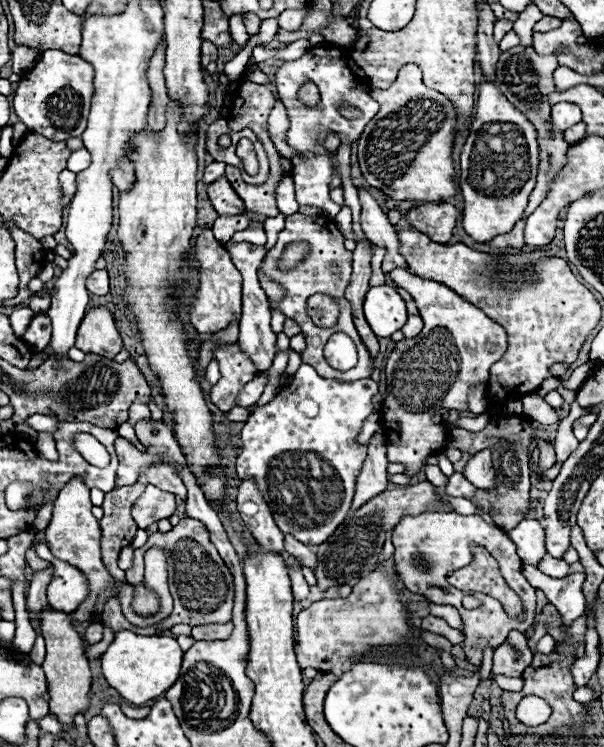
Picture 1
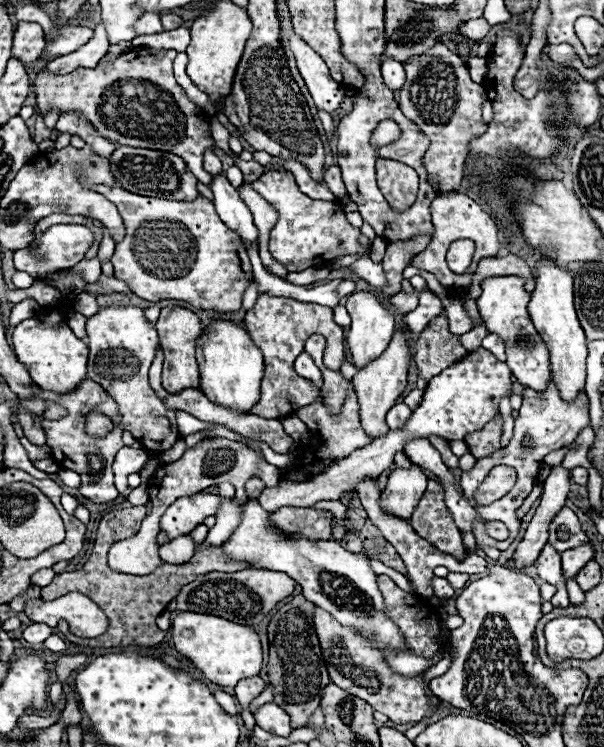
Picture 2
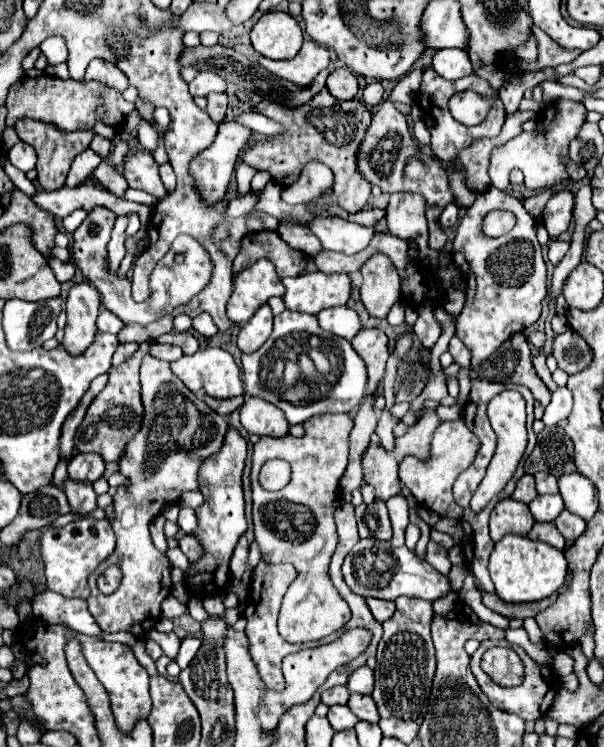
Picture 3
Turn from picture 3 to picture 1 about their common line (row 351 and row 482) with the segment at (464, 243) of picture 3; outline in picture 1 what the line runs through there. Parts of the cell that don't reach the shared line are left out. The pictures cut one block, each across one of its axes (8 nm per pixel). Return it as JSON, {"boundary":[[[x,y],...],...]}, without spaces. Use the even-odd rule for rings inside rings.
{"boundary":[[[482,450],[482,452],[474,454],[468,460],[468,464],[466,464],[462,474],[476,488],[490,490],[494,486],[494,468],[492,468],[492,460],[490,460],[490,450]]]}

